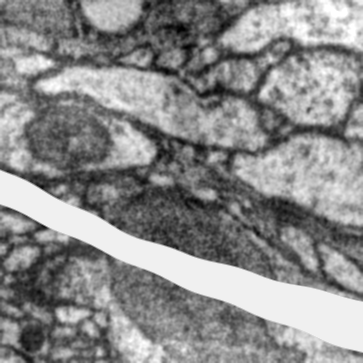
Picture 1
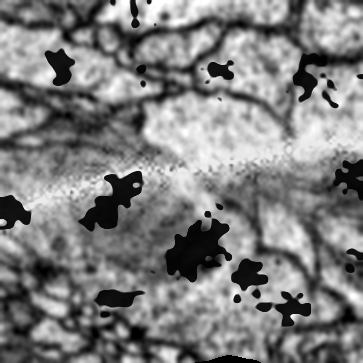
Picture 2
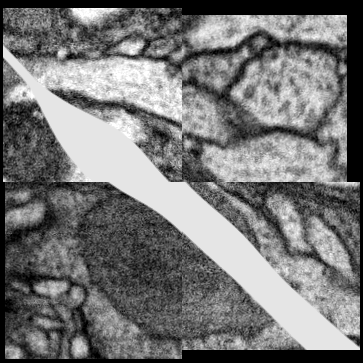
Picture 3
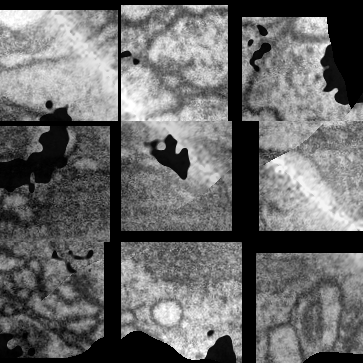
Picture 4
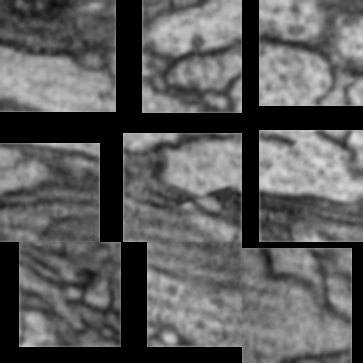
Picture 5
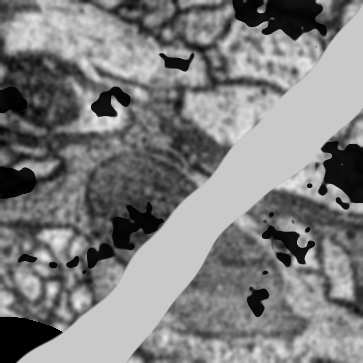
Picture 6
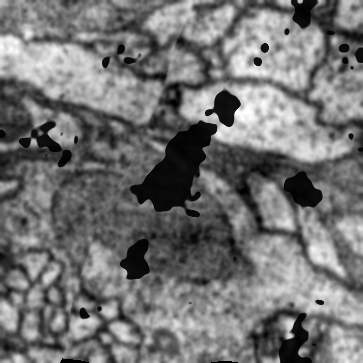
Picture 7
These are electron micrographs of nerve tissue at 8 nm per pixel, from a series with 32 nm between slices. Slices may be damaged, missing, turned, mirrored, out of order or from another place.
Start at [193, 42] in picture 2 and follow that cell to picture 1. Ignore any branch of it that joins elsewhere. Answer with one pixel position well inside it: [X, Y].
[244, 76]

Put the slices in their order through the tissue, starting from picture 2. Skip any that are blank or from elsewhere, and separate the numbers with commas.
2, 5, 7, 6, 3, 1, 4

